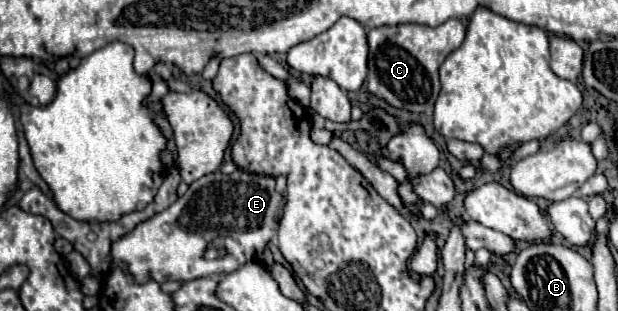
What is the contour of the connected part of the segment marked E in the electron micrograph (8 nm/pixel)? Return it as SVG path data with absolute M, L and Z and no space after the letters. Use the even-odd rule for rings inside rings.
M236 169L232 175L224 175L220 171L204 175L202 179L192 183L190 189L182 197L178 197L176 203L172 203L168 209L156 213L154 217L146 219L144 223L136 225L130 233L114 241L110 247L110 267L124 269L128 275L132 275L134 283L192 281L200 277L230 273L244 265L246 261L258 259L268 241L272 239L276 217L282 215L284 207L284 197L276 193L274 185L276 185L274 177L246 173L242 169ZM208 247L226 247L228 255L222 259L208 261L202 257Z

